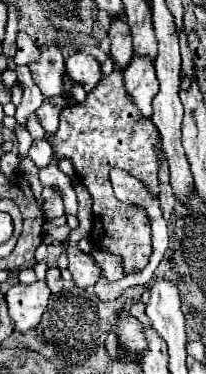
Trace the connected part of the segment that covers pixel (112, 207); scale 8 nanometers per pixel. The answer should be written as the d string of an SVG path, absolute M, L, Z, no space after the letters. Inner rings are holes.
M113 70L109 78L103 78L85 102L73 106L71 110L63 110L63 114L59 116L59 130L51 136L55 156L59 160L71 158L77 174L81 176L81 182L91 192L93 216L99 222L95 224L93 232L90 232L92 245L109 246L113 254L123 256L123 266L127 274L131 274L133 270L143 270L147 266L153 252L151 228L145 210L127 206L115 198L109 174L113 168L125 170L127 174L135 176L137 180L149 186L151 192L158 197L159 152L155 148L157 142L159 138L155 132L155 124L149 118L143 118L143 114L139 114L135 102L125 92L123 74L119 70Z

